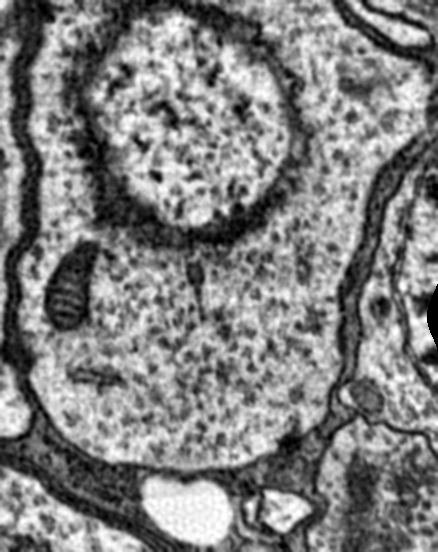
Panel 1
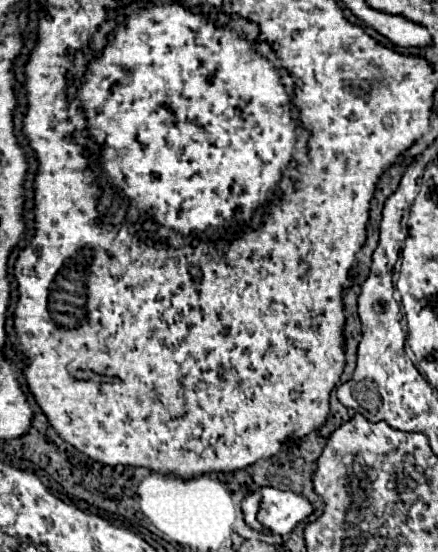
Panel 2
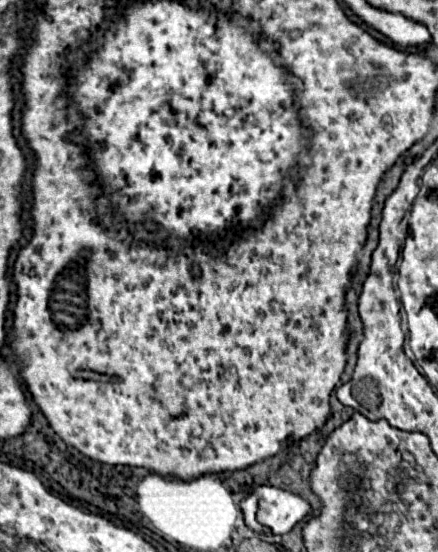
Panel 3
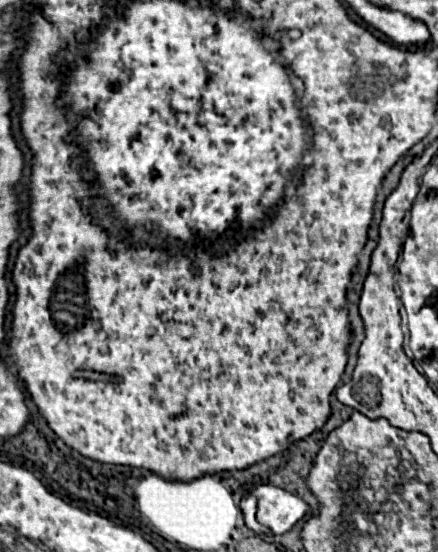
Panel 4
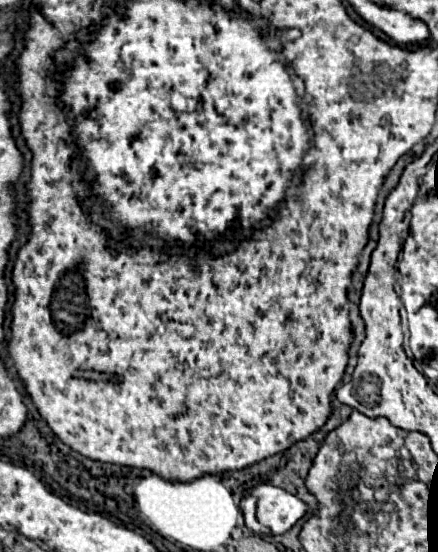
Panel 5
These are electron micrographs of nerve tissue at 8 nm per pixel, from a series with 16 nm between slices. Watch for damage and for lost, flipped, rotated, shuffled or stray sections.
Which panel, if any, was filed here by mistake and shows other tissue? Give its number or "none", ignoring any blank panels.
none

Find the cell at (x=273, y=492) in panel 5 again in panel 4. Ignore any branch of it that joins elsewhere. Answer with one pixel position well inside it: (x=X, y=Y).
(x=280, y=510)

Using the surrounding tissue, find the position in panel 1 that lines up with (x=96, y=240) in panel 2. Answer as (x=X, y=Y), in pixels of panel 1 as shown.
(x=96, y=240)

